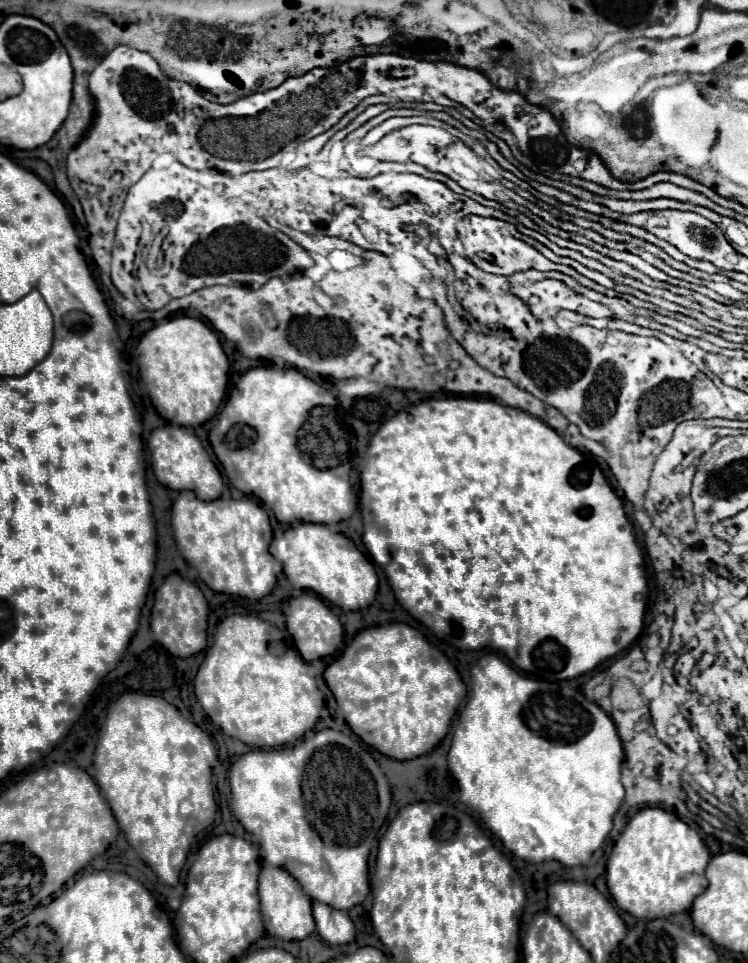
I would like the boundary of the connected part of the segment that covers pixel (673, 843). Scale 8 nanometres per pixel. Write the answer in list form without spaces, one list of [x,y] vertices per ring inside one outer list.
[[[642,808],[626,824],[624,832],[620,834],[620,838],[612,848],[612,854],[608,858],[608,868],[606,868],[608,890],[614,902],[618,904],[618,908],[626,910],[628,914],[634,914],[636,918],[644,918],[644,920],[668,918],[670,914],[686,912],[692,906],[692,900],[700,896],[700,892],[704,892],[704,888],[708,886],[704,876],[708,860],[710,860],[710,852],[696,830],[692,830],[672,812],[666,812],[662,808]]]

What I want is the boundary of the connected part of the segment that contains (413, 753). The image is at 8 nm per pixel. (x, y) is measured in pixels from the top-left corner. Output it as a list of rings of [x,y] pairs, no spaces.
[[[396,622],[390,626],[372,626],[360,630],[342,656],[336,658],[324,672],[324,680],[336,696],[352,732],[388,758],[412,760],[430,752],[446,736],[450,720],[466,696],[466,686],[462,684],[456,668],[440,650],[436,650],[436,654],[434,650],[436,648],[428,644],[424,634],[408,624]]]

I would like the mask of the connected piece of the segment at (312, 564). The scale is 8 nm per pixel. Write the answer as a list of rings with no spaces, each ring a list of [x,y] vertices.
[[[304,522],[292,524],[280,538],[272,540],[270,552],[276,560],[284,564],[284,574],[294,588],[312,590],[324,600],[340,606],[342,610],[364,610],[374,602],[378,590],[378,576],[374,564],[356,548],[356,544],[350,538],[346,538],[340,532],[332,532],[332,528],[326,524],[304,524]]]

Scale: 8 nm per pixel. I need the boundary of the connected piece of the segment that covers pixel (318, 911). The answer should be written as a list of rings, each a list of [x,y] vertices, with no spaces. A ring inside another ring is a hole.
[[[314,902],[312,910],[316,920],[316,930],[328,944],[348,944],[354,940],[354,924],[348,912],[336,910],[320,902]]]

